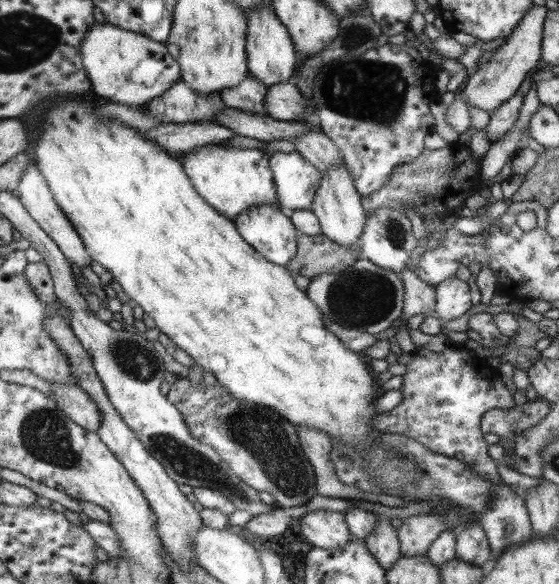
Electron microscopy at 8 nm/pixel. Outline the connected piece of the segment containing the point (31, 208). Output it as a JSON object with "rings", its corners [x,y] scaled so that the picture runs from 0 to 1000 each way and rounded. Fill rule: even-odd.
{"rings":[[[59,279],[47,289],[47,295],[36,307],[30,327],[34,329],[34,341],[38,348],[47,354],[47,360],[54,366],[54,372],[72,387],[72,392],[82,399],[82,402],[93,408],[93,413],[100,416],[104,426],[111,430],[114,440],[125,449],[125,452],[136,452],[136,455],[157,457],[165,449],[165,442],[157,438],[157,432],[150,423],[147,408],[140,404],[140,397],[134,397],[132,387],[122,380],[118,366],[107,356],[107,351],[97,339],[97,330],[89,325],[79,300],[68,291],[68,286]]]}

